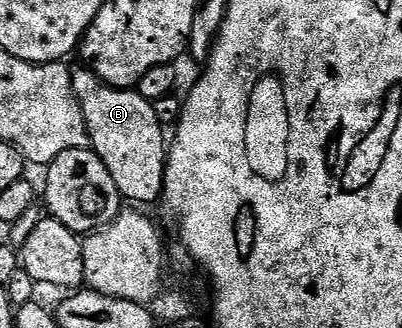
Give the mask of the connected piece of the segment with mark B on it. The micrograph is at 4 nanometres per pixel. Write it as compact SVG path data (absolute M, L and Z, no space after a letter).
M88 68L72 71L75 96L85 117L91 149L107 164L111 180L119 188L122 199L133 202L153 202L162 197L165 189L165 159L167 130L162 126L153 103L136 89L120 90L106 86Z

